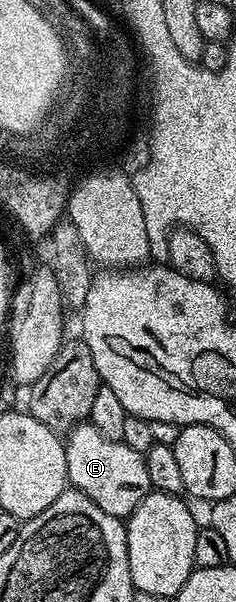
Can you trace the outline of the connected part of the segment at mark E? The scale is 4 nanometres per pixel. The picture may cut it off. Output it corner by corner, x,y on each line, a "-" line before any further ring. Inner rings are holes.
90,421
72,427
65,439
67,448
67,477
70,486
85,493
105,513
129,517
147,492
152,490
149,469
144,455
117,439
105,437

